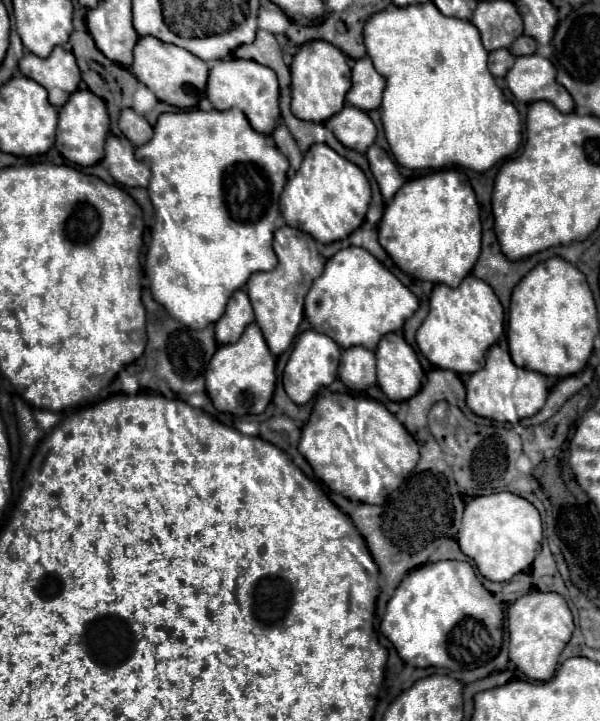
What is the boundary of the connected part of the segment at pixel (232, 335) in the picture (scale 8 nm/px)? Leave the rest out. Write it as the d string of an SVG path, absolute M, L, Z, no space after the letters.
M241 288L241 290L237 290L229 298L225 314L215 324L215 338L217 338L217 342L219 344L237 342L241 332L245 330L245 326L251 324L251 322L253 322L253 308L249 304L247 292Z

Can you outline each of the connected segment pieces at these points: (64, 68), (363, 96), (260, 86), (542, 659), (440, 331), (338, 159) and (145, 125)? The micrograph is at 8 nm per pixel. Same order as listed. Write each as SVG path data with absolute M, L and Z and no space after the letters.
M61 46L53 48L47 58L25 54L19 62L19 70L49 92L49 102L53 106L63 106L81 80L75 56Z
M365 56L353 64L353 86L347 92L347 102L365 112L381 106L381 96L387 80L377 74L373 62Z
M239 58L217 60L209 70L207 98L215 110L229 110L231 106L241 108L253 130L257 130L259 134L271 134L279 122L277 74L263 64L257 64L255 60L239 60Z
M531 590L509 606L507 628L509 628L509 660L527 678L545 682L555 674L559 654L571 640L575 624L573 624L571 610L563 596L555 592Z
M473 274L465 276L457 288L437 284L431 294L429 314L417 330L417 346L431 364L457 374L473 374L485 364L487 348L503 334L503 316L503 306L493 288Z
M313 144L313 148L309 148L305 154L297 174L285 184L281 194L281 212L287 226L301 228L317 242L329 244L347 238L363 224L369 200L371 186L363 170L347 158L339 156L327 144Z
M123 108L121 110L119 128L125 134L125 138L135 146L141 146L141 144L149 142L151 136L153 136L153 128L149 126L149 122L141 114L137 114L133 108Z

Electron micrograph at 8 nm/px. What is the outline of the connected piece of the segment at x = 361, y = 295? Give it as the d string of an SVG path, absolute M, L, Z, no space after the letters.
M349 246L331 256L323 274L313 282L305 298L305 316L317 332L333 336L341 348L365 346L375 350L381 336L401 330L417 306L415 294L391 270L367 250Z

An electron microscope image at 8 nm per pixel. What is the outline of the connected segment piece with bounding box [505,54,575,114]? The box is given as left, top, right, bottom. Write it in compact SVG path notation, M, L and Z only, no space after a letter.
M539 54L519 56L513 68L507 72L505 82L519 102L529 104L537 100L549 100L565 114L573 112L575 108L571 94L557 84L553 64Z

